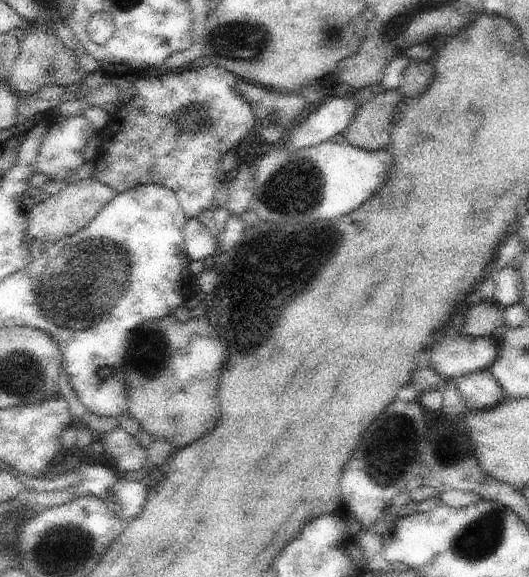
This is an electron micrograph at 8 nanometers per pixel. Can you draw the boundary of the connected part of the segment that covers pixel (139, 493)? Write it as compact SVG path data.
M120 477L111 487L111 493L115 495L116 503L120 506L121 520L126 520L126 524L136 518L146 506L148 494L145 480L129 482Z

